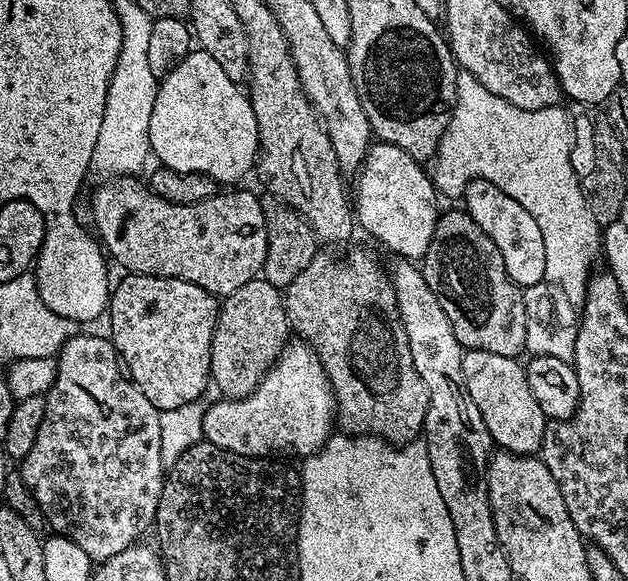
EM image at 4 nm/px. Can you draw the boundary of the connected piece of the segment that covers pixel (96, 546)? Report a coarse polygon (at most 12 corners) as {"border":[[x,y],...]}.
{"border":[[112,339],[57,353],[20,461],[100,562],[154,527],[160,412]]}

